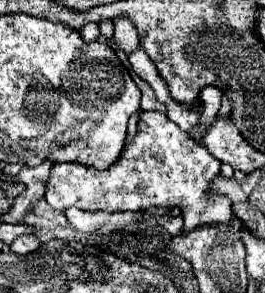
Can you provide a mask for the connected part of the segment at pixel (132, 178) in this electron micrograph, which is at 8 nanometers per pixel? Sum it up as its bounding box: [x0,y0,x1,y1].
[46,111,236,231]

